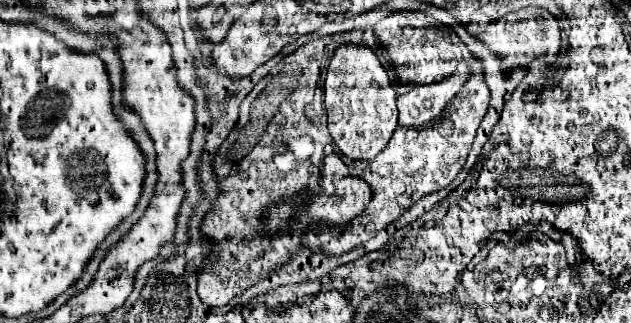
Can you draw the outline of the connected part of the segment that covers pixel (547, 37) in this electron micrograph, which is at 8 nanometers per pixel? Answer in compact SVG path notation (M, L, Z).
M534 20L534 22L522 22L522 24L508 24L508 22L494 22L494 24L482 24L474 26L470 32L488 48L498 52L498 58L504 58L502 62L502 72L510 72L514 68L528 68L532 60L542 58L546 66L554 66L556 58L562 48L562 38L560 38L560 28L556 26L556 20Z

